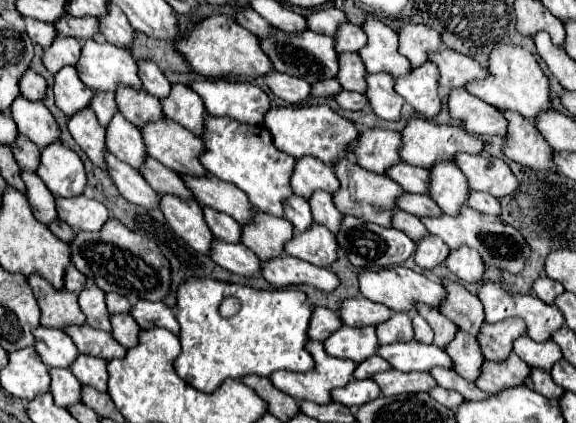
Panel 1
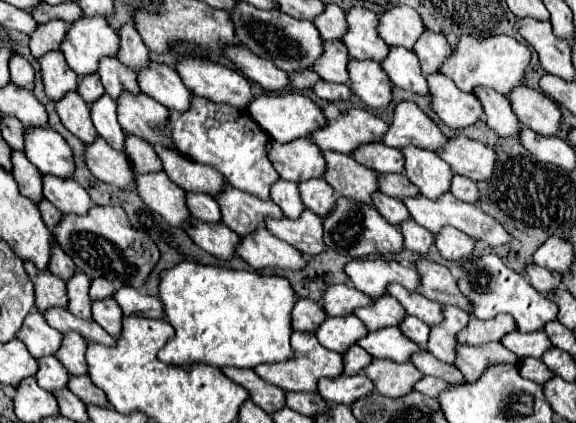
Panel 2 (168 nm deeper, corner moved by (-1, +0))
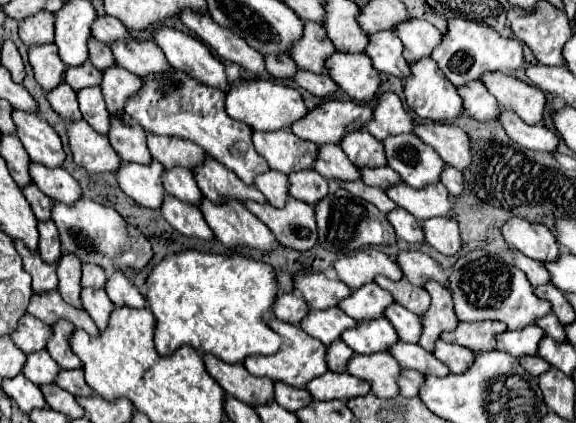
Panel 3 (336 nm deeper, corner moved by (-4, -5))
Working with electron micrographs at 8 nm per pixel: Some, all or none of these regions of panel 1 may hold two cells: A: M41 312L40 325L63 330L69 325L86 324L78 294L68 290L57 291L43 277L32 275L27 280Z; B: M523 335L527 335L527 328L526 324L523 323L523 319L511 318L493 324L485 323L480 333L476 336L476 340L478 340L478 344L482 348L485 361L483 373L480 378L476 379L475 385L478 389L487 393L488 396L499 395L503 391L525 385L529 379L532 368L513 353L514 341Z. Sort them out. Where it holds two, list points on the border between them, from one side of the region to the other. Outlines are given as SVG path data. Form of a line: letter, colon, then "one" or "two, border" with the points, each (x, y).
A: one
B: two, border (512, 353), (502, 362), (485, 360)

